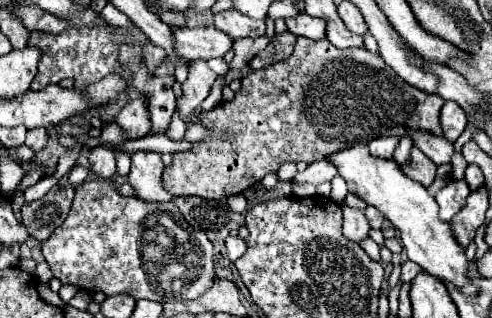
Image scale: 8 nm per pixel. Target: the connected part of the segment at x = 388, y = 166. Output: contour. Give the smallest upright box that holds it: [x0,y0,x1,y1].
[327,142,475,294]

